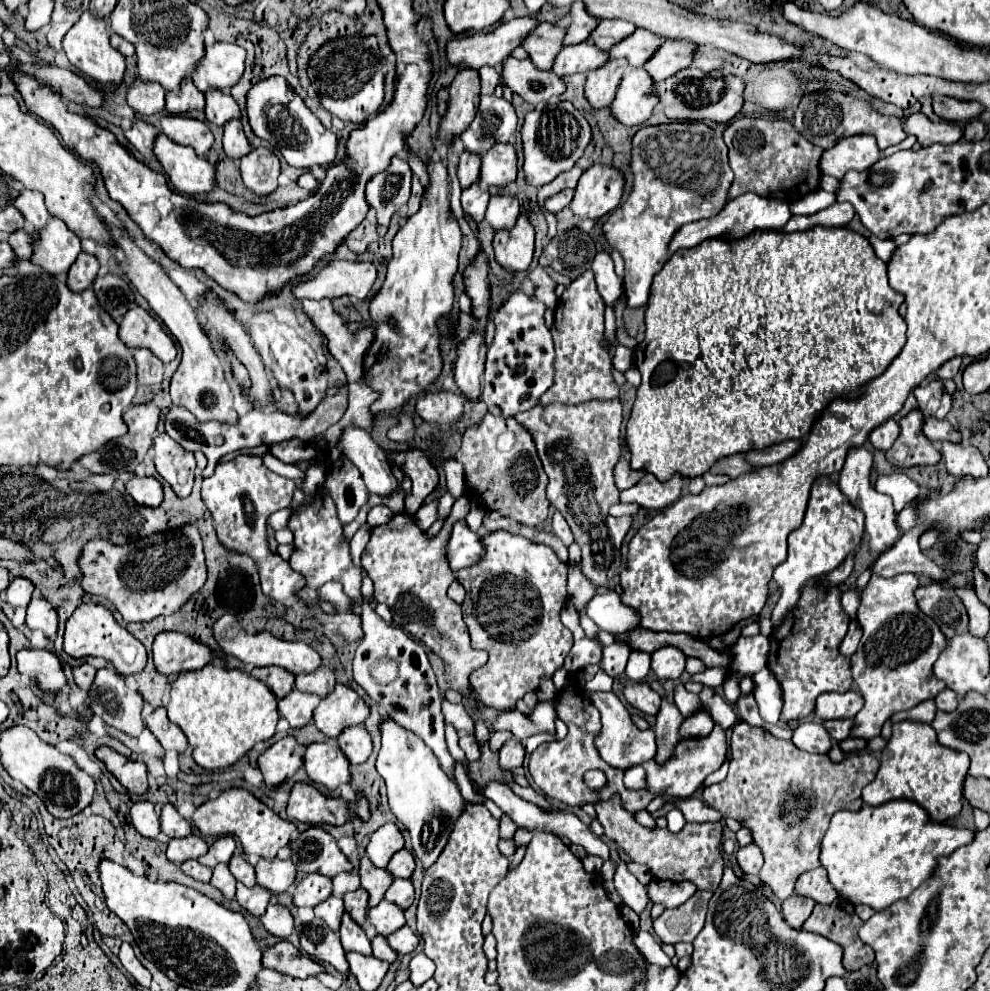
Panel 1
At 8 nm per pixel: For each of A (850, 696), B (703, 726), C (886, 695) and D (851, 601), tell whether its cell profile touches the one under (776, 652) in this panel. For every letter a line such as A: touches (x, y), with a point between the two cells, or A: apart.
A: touches (826, 692)
B: apart
C: touches (851, 672)
D: touches (841, 605)

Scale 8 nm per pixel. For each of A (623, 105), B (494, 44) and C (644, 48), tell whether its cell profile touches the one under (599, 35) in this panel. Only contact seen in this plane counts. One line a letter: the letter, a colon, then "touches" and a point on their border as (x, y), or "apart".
A: apart
B: apart
C: touches (621, 39)

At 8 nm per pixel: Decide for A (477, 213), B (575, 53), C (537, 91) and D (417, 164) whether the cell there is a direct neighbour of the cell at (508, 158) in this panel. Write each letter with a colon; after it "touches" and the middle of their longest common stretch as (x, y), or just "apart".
A: touches (481, 188)
B: apart
C: apart
D: apart

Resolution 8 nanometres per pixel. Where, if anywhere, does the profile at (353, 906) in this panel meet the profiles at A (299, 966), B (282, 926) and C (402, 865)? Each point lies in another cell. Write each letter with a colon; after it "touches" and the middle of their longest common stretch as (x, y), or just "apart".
A: apart
B: apart
C: apart

